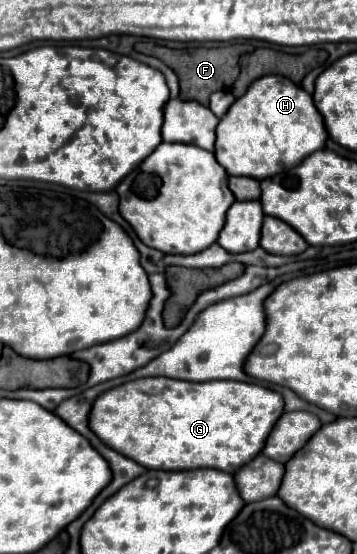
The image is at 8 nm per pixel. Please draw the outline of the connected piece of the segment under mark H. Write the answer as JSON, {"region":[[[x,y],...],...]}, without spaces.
{"region":[[[265,75],[255,79],[243,97],[239,97],[217,125],[215,159],[229,175],[245,175],[253,179],[273,177],[285,169],[299,165],[309,153],[323,149],[327,131],[321,113],[313,105],[311,95],[281,75]]]}

